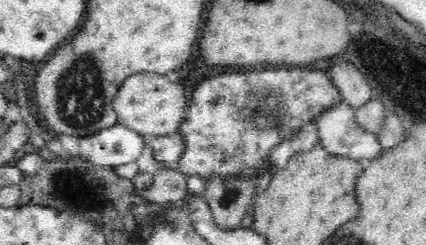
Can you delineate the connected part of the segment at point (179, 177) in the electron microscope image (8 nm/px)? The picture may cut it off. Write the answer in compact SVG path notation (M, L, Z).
M163 167L154 174L154 181L147 190L138 190L137 195L148 203L177 204L188 194L188 176L176 168Z

